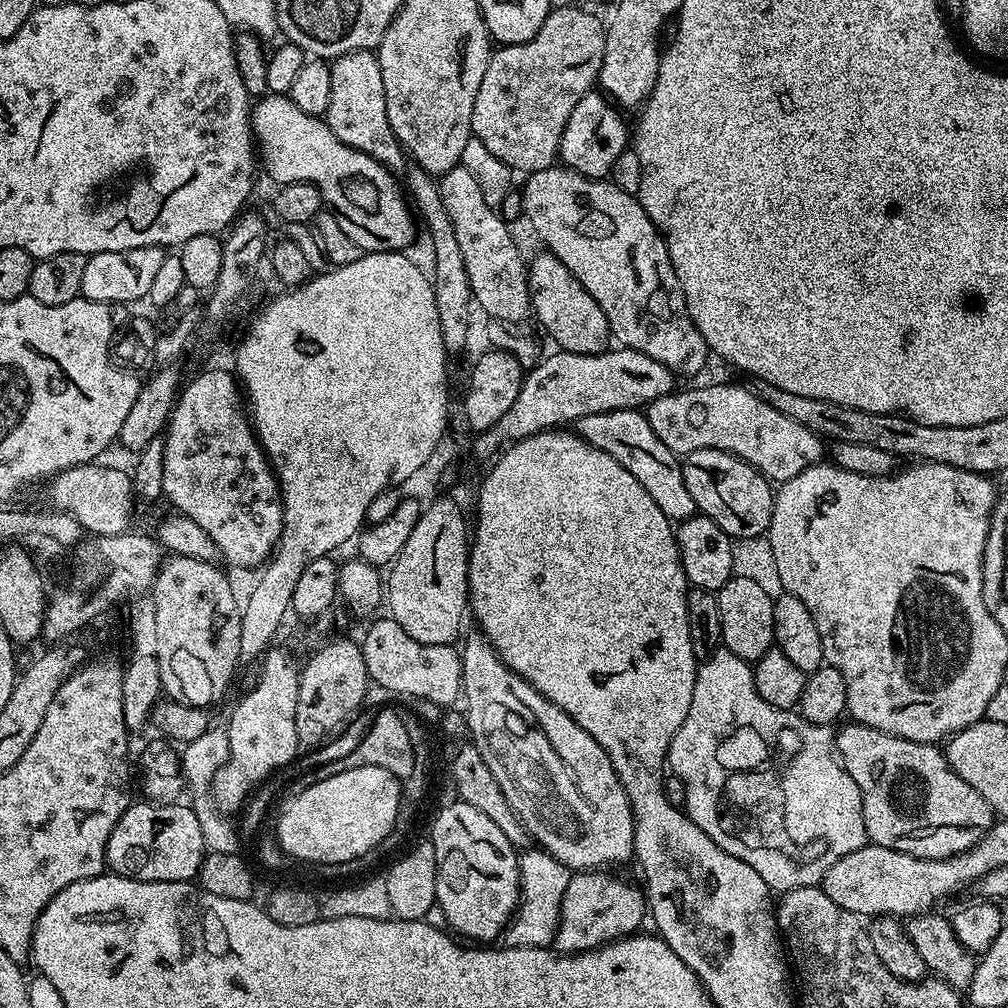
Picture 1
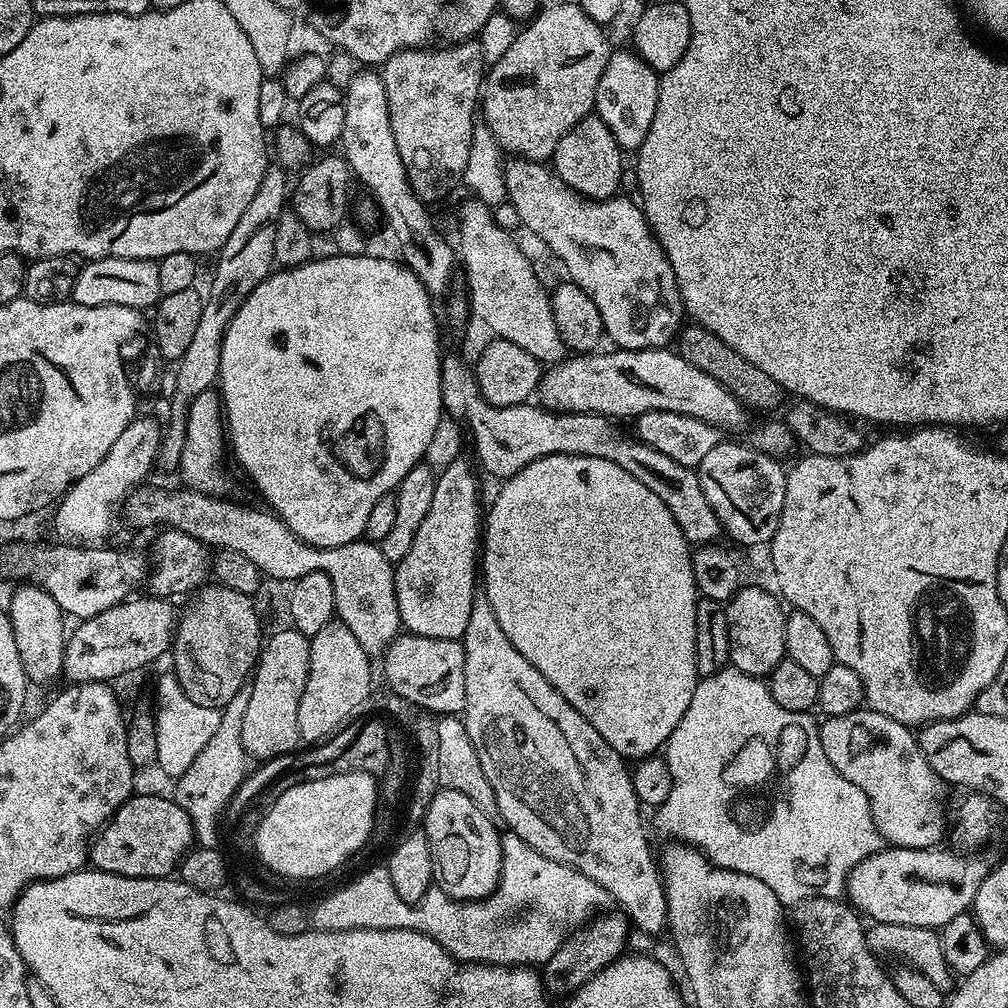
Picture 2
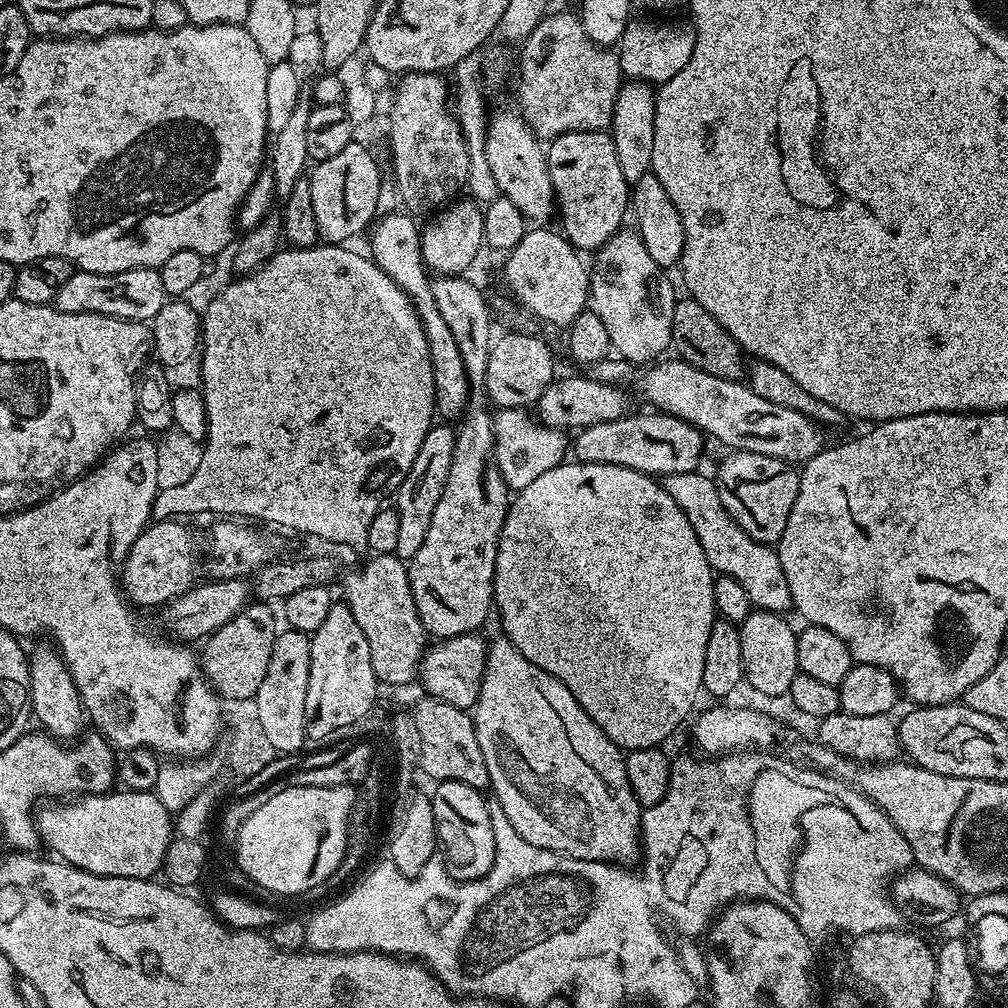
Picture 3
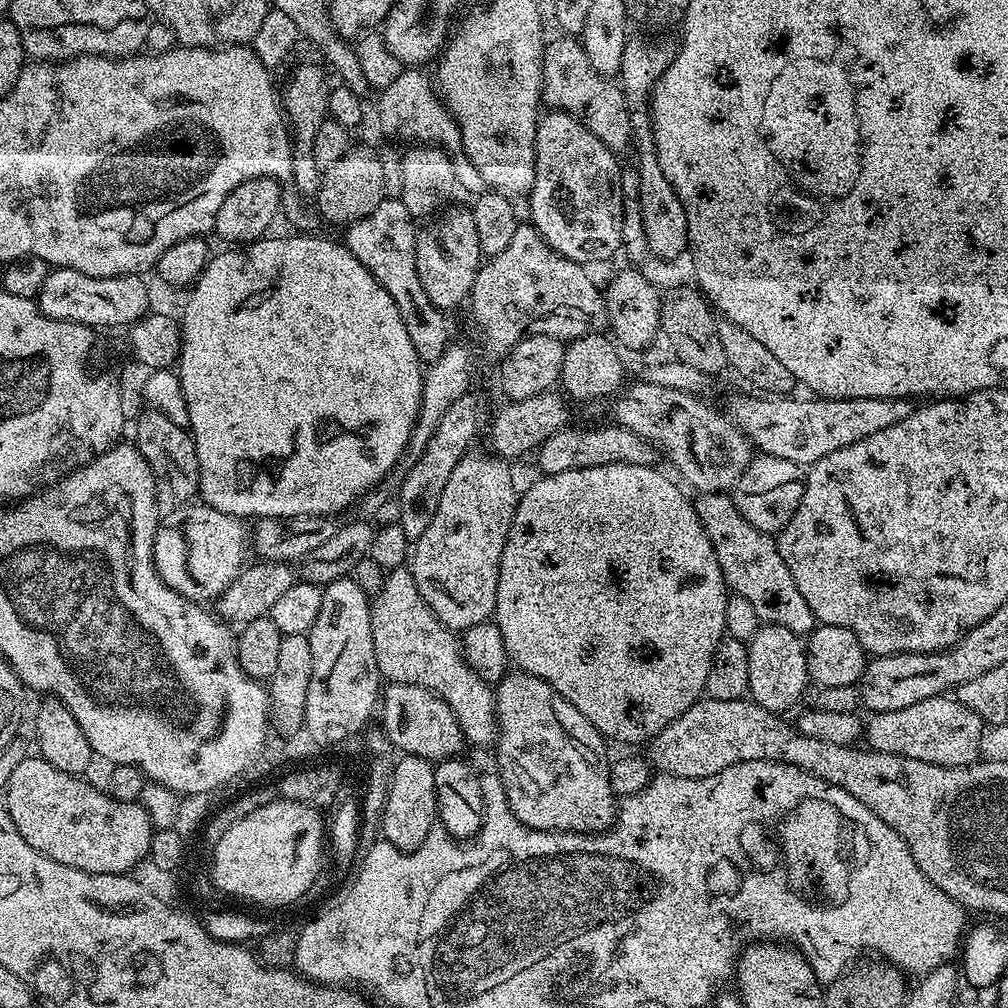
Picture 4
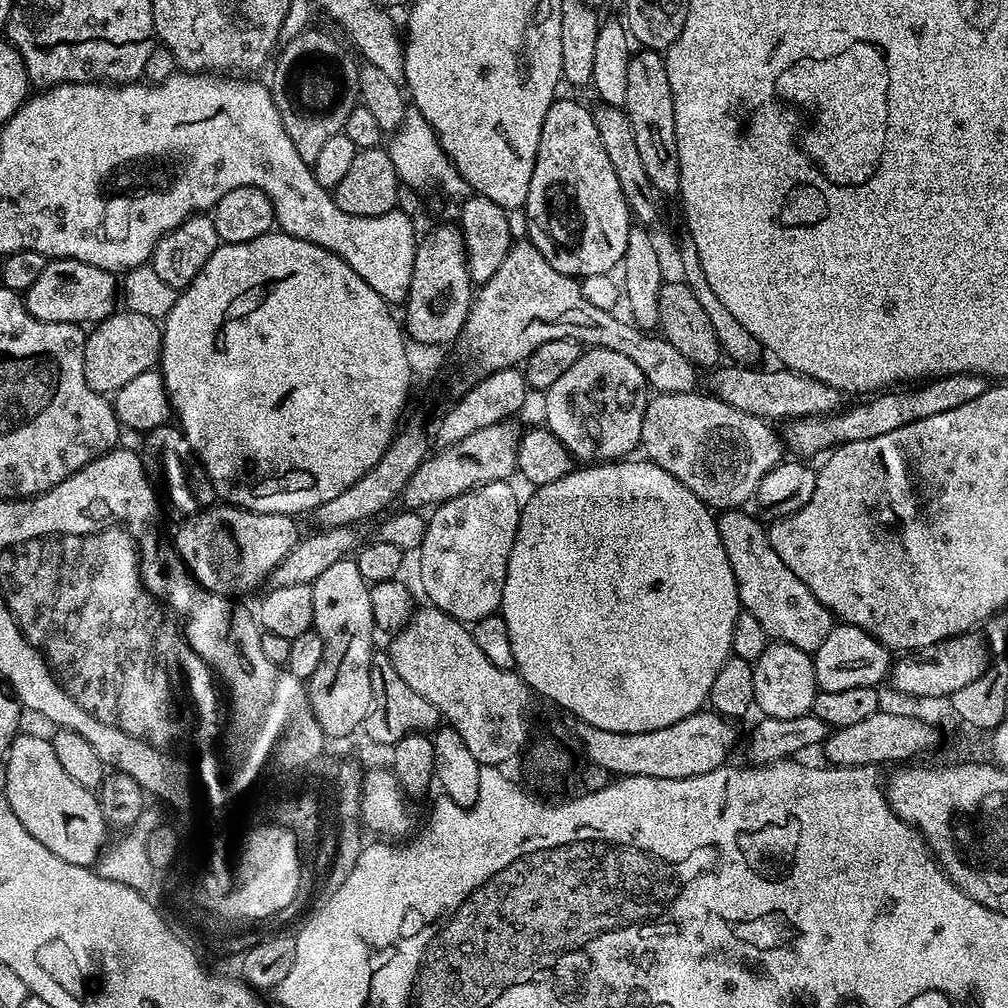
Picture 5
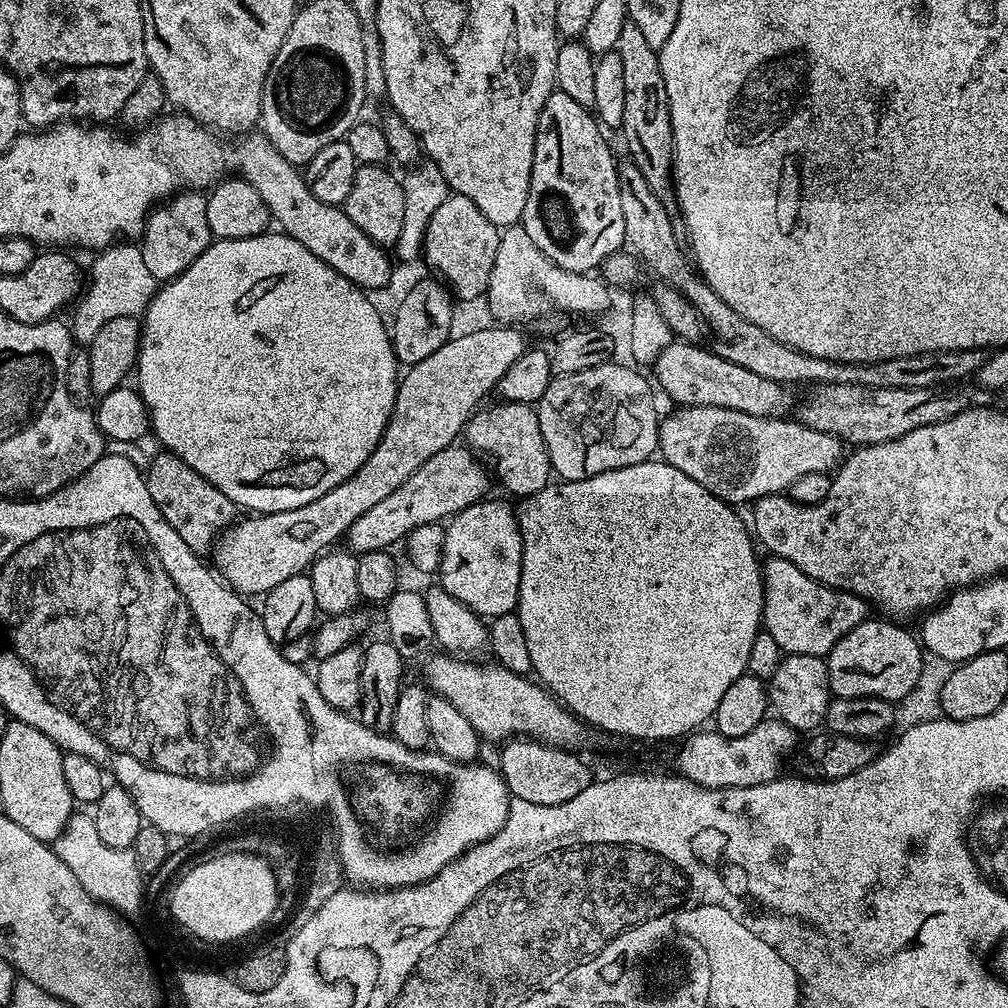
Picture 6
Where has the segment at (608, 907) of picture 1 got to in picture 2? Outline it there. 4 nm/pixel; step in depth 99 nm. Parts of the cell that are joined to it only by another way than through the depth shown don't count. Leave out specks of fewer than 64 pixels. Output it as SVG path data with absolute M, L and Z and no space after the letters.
M612 910L605 911L599 918L577 928L547 964L543 965L542 983L545 993L556 998L567 998L581 988L595 972L601 972L606 965L619 960L627 949L624 947L628 944L628 928L630 929L630 921L620 910L616 910L616 913L612 913Z

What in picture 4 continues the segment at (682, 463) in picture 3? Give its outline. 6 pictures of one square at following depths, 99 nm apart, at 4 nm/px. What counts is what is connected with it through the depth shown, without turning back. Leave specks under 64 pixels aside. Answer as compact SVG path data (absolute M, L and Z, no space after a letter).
M609 422L605 428L575 428L569 426L550 434L546 442L542 442L535 453L536 464L543 475L553 476L575 468L593 468L594 466L610 466L611 464L647 464L657 463L657 449L638 434L623 428L621 424Z

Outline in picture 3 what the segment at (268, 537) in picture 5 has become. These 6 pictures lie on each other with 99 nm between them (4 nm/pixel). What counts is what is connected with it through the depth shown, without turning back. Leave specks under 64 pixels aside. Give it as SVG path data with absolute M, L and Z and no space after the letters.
M176 518L149 523L130 546L122 561L122 591L133 605L145 604L148 608L154 607L155 604L167 605L169 600L180 596L197 583L198 577L192 569L192 532L184 524L187 523Z

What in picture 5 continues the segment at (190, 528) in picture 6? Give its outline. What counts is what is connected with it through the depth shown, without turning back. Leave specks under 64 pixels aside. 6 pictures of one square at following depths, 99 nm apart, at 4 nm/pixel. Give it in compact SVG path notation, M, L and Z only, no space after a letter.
M167 423L144 433L142 459L148 479L158 489L163 503L168 503L180 518L191 518L213 503L214 493L208 475L204 473L203 466L196 458L196 451L179 427Z

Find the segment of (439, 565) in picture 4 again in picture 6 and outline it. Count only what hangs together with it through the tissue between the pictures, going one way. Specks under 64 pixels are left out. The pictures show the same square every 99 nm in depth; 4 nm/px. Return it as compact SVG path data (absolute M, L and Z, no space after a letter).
M491 498L478 500L447 521L438 573L439 587L445 588L481 618L515 612L523 557L520 521L513 505Z

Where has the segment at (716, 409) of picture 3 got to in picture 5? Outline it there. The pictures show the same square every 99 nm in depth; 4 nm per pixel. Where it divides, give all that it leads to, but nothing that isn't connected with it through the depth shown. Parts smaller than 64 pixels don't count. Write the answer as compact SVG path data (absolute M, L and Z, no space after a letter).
M963 372L958 375L935 377L933 380L913 387L916 388L914 390L888 390L883 394L876 394L865 399L868 400L865 404L856 404L848 409L845 407L843 410L830 412L828 415L789 419L783 425L785 428L782 428L784 447L797 457L808 458L804 456L816 456L824 451L827 453L846 442L858 442L862 438L878 438L878 434L890 434L890 430L909 425L910 422L920 421L933 414L965 405L966 402L978 398L987 387L988 382L985 377L973 372Z

